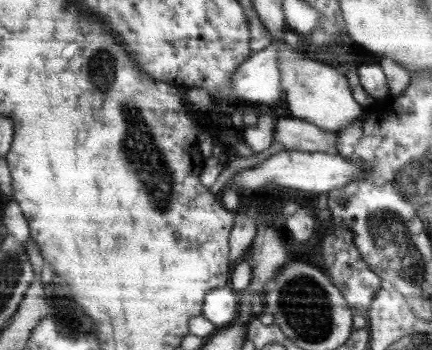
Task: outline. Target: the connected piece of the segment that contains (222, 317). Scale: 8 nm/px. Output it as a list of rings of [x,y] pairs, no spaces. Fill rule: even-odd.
[[[229,287],[210,289],[202,305],[202,315],[219,328],[228,327],[238,316],[238,295]]]

